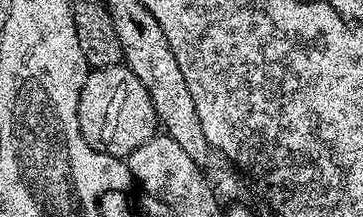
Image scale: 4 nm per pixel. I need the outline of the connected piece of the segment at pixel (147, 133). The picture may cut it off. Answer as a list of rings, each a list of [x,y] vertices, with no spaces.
[[[126,64],[113,67],[91,69],[85,79],[85,87],[81,87],[81,99],[77,107],[81,135],[85,135],[85,143],[101,153],[126,159],[141,143],[156,136],[157,118],[153,99],[149,99],[149,91],[145,91],[145,83],[133,75]]]

